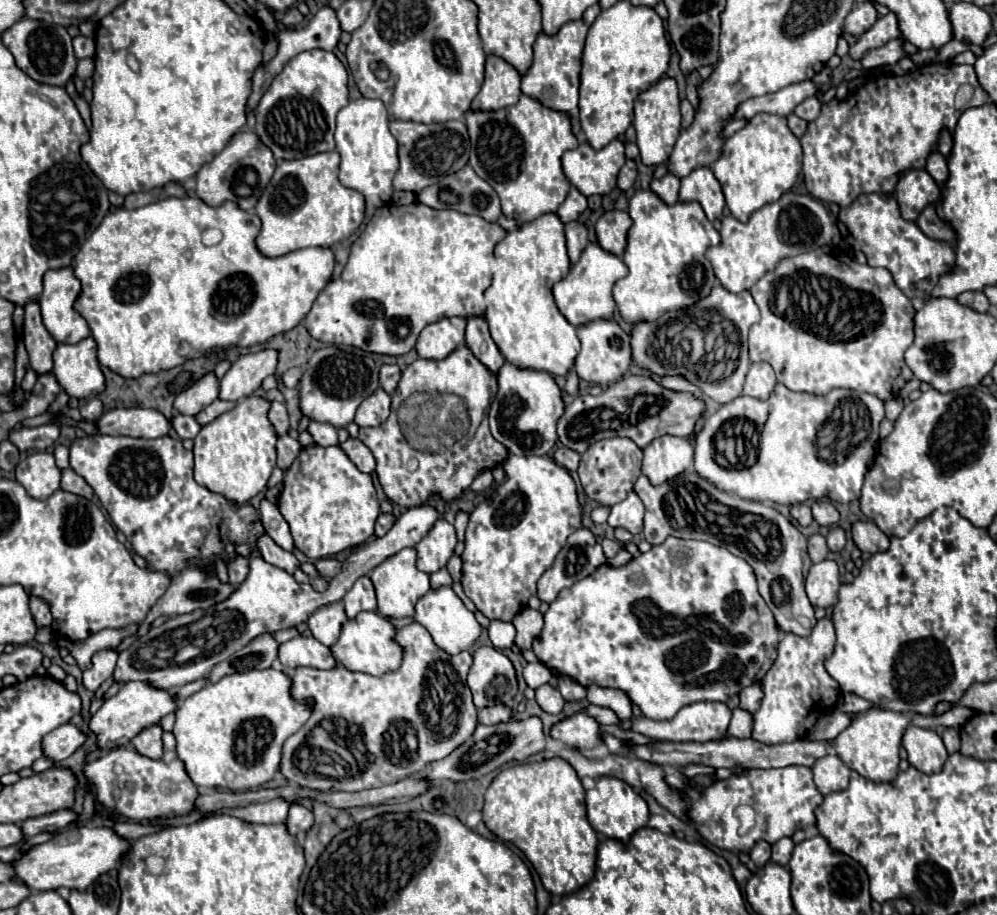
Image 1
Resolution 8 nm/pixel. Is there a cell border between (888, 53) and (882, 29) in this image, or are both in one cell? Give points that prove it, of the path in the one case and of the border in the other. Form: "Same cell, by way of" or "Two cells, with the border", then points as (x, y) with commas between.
Two cells, with the border (860, 61), (861, 58), (870, 49), (879, 48), (879, 46), (882, 46), (883, 44), (890, 42), (891, 40), (903, 38)

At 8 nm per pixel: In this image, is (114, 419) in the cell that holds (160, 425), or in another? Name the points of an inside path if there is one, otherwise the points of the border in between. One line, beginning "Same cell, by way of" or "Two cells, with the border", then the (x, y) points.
Same cell, by way of (158, 417), (115, 414)

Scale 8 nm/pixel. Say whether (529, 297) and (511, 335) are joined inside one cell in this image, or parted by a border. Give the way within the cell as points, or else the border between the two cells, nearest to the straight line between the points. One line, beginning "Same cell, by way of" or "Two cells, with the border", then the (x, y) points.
Same cell, by way of (506, 333)

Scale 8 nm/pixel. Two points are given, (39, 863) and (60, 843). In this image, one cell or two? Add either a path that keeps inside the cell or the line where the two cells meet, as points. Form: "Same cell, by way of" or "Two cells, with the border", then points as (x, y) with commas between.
Same cell, by way of (53, 857)

